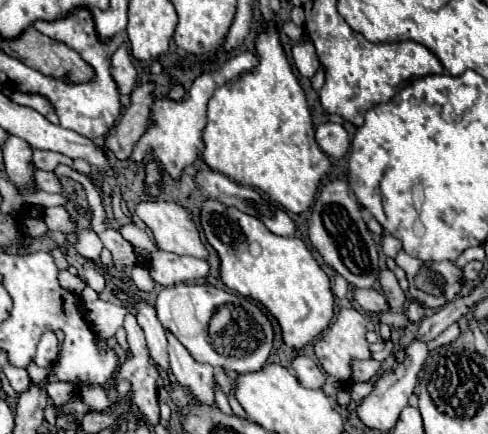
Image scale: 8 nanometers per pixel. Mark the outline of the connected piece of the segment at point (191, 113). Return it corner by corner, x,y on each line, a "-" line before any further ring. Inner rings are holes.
242,52
234,58
230,58
228,62
224,62
216,72
208,72
208,74
202,74
200,78
196,78
188,92
188,98
184,98
180,102
166,100
166,98
156,100
152,106
152,124
148,124
148,132
144,132
144,136
136,144
130,160
140,170
144,168
144,164
148,160
156,160
158,164
162,164
162,170
166,174
170,174
174,180
178,180
182,176
184,166
192,164
200,154
202,130
206,126
206,108
208,108
208,100
212,98
214,90
218,86
222,86
224,82
236,78
238,74
252,70
256,64
258,64
258,58
252,52

